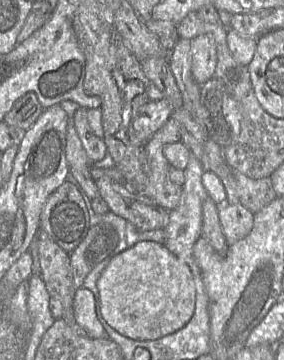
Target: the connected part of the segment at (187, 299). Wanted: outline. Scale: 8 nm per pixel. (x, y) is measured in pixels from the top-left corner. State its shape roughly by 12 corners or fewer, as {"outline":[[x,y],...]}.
{"outline":[[162,243],[113,257],[105,322],[156,340],[190,321],[192,273]]}

